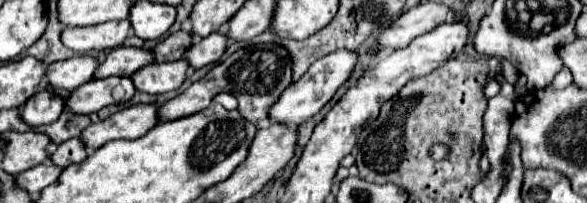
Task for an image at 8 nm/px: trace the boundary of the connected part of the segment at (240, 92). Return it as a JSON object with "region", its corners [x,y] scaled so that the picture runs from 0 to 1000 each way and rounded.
{"region":[[[428,217],[421,236],[411,236],[397,256],[387,296],[376,315],[366,315],[342,394],[329,404],[312,463],[298,473],[295,493],[281,502],[271,532],[271,581],[281,591],[302,591],[325,571],[339,542],[349,542],[363,473],[373,453],[397,463],[407,493],[407,552],[417,571],[424,601],[438,611],[438,591],[448,591],[458,571],[458,532],[472,502],[479,453],[496,414],[496,266],[486,227],[479,217]]]}

